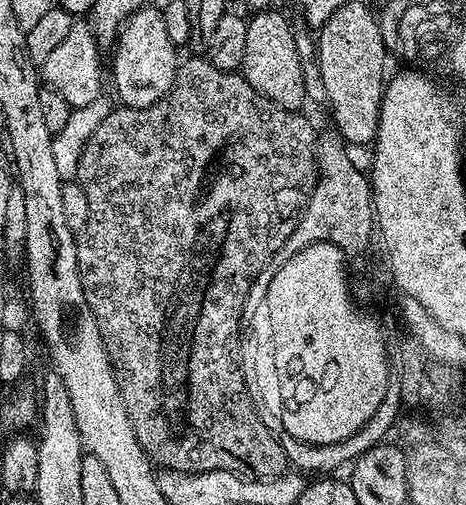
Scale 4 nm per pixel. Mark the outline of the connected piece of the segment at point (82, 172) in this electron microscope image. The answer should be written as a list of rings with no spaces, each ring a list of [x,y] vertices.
[[[188,56],[188,59],[181,61],[176,67],[176,75],[174,76],[174,84],[168,90],[168,97],[164,98],[160,102],[155,102],[152,106],[146,108],[134,108],[133,106],[126,106],[123,104],[117,105],[116,107],[109,109],[106,120],[102,120],[102,124],[98,124],[98,128],[94,128],[94,136],[90,136],[90,140],[86,144],[86,148],[82,152],[82,160],[80,161],[80,168],[76,173],[76,178],[79,181],[81,188],[86,192],[86,200],[90,204],[90,216],[83,230],[79,231],[76,247],[78,248],[78,268],[80,269],[80,275],[82,276],[82,288],[86,292],[86,300],[90,304],[90,308],[96,314],[98,320],[98,328],[102,332],[102,340],[106,344],[108,349],[108,355],[112,358],[112,365],[115,369],[117,378],[120,379],[120,390],[124,394],[124,400],[128,403],[128,415],[130,420],[134,424],[134,432],[138,436],[138,440],[142,444],[142,448],[148,453],[149,458],[152,459],[153,463],[159,464],[161,467],[169,470],[179,470],[181,472],[199,472],[202,470],[232,470],[234,474],[248,475],[253,479],[269,479],[276,478],[280,474],[283,474],[289,469],[290,463],[286,452],[282,448],[282,444],[278,444],[278,440],[275,435],[272,434],[270,428],[266,428],[261,411],[257,411],[252,414],[252,410],[257,406],[254,401],[253,395],[250,394],[247,398],[244,398],[245,392],[250,390],[249,383],[246,382],[240,386],[241,376],[246,374],[245,367],[242,366],[239,370],[236,370],[236,358],[232,358],[232,350],[224,350],[224,358],[212,358],[212,354],[208,354],[208,350],[204,350],[204,346],[200,346],[200,342],[196,342],[196,346],[192,346],[192,318],[196,318],[196,310],[200,310],[200,290],[204,290],[204,278],[208,278],[208,266],[212,266],[212,258],[216,258],[216,254],[220,254],[220,246],[236,246],[236,242],[228,242],[232,240],[234,236],[234,224],[228,224],[228,184],[232,178],[232,168],[234,168],[234,148],[242,148],[234,144],[234,140],[244,140],[244,136],[248,136],[248,126],[254,128],[254,116],[256,112],[266,112],[268,110],[268,104],[274,104],[274,100],[266,100],[266,96],[262,96],[262,92],[258,92],[254,88],[250,88],[250,84],[245,80],[243,73],[234,70],[223,70],[218,68],[209,62],[207,57],[204,56]]]

